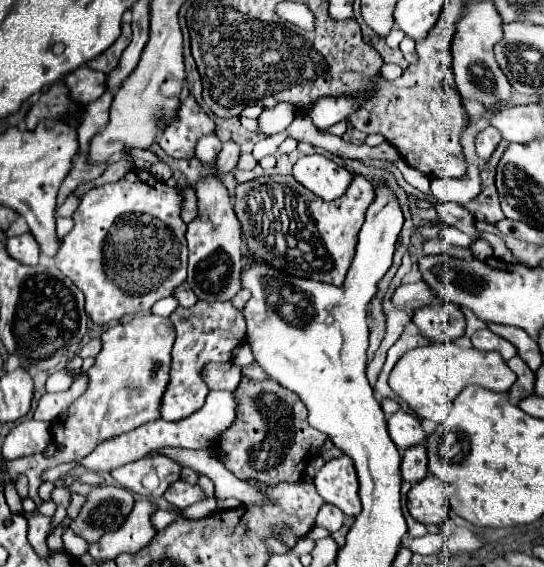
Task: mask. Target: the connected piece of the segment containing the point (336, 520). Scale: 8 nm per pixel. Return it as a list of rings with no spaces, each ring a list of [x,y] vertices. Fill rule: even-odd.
[[[325,503],[325,505],[319,509],[319,515],[317,515],[315,523],[317,523],[319,527],[325,527],[327,531],[337,531],[337,529],[341,529],[341,525],[343,525],[343,517],[345,517],[345,515],[343,515],[337,507]]]

